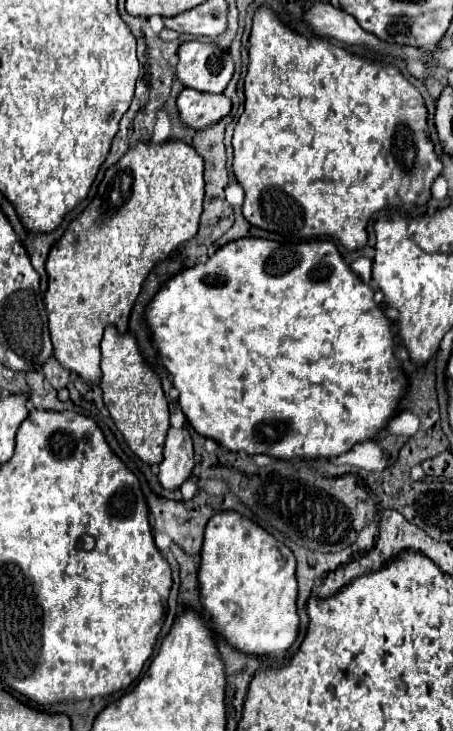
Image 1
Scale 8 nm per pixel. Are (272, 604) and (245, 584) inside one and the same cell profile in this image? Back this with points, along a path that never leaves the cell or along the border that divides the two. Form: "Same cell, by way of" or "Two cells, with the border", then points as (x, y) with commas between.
Same cell, by way of (266, 605)

